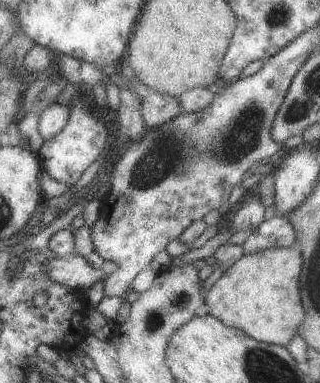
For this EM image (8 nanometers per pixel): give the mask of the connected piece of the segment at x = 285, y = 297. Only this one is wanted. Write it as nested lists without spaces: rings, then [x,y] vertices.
[[[295,245],[290,247],[273,247],[264,251],[254,251],[248,255],[241,255],[225,269],[218,280],[206,291],[203,303],[208,309],[208,315],[219,319],[226,327],[235,327],[242,330],[244,335],[276,345],[286,345],[298,331],[298,325],[304,319],[304,308],[299,296],[298,279],[301,268],[300,251]]]

